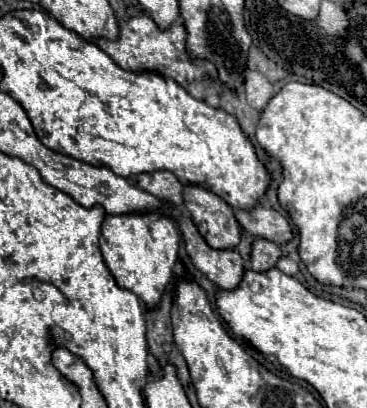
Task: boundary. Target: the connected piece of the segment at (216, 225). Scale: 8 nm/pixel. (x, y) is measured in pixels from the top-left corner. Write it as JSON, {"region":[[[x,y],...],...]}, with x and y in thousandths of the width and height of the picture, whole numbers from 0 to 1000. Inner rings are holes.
{"region":[[[515,451],[499,461],[499,500],[515,515],[542,574],[575,608],[619,613],[651,598],[657,554],[640,539],[629,505],[597,490],[591,475]]]}

